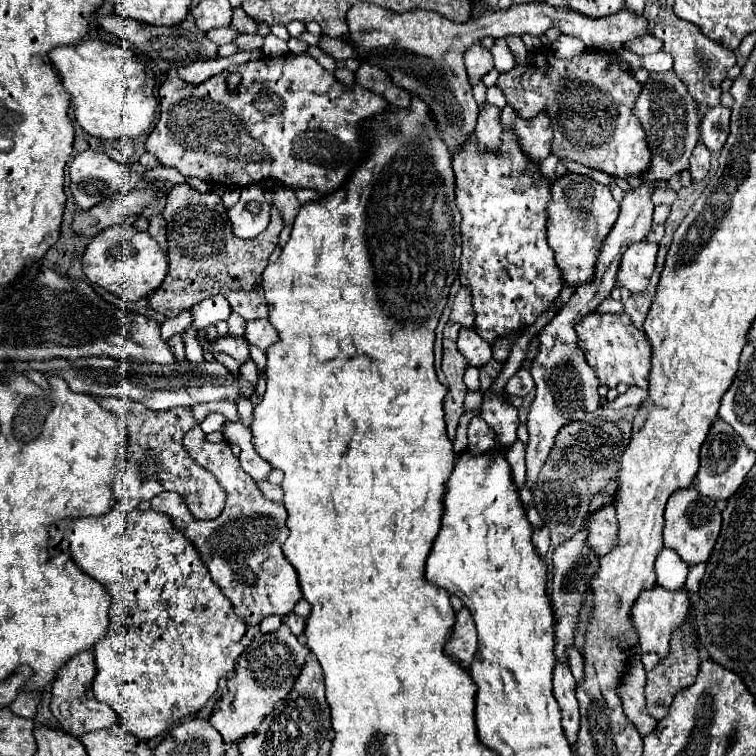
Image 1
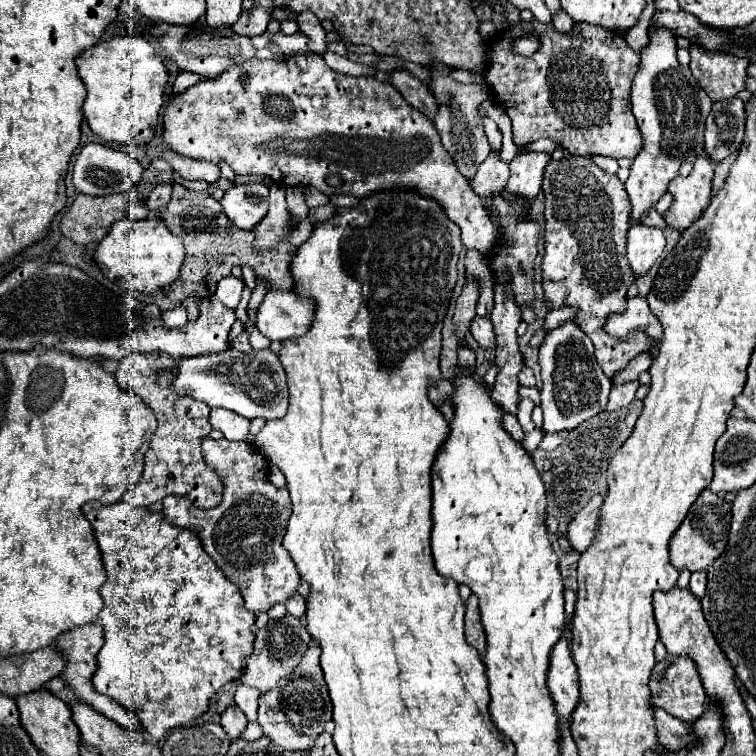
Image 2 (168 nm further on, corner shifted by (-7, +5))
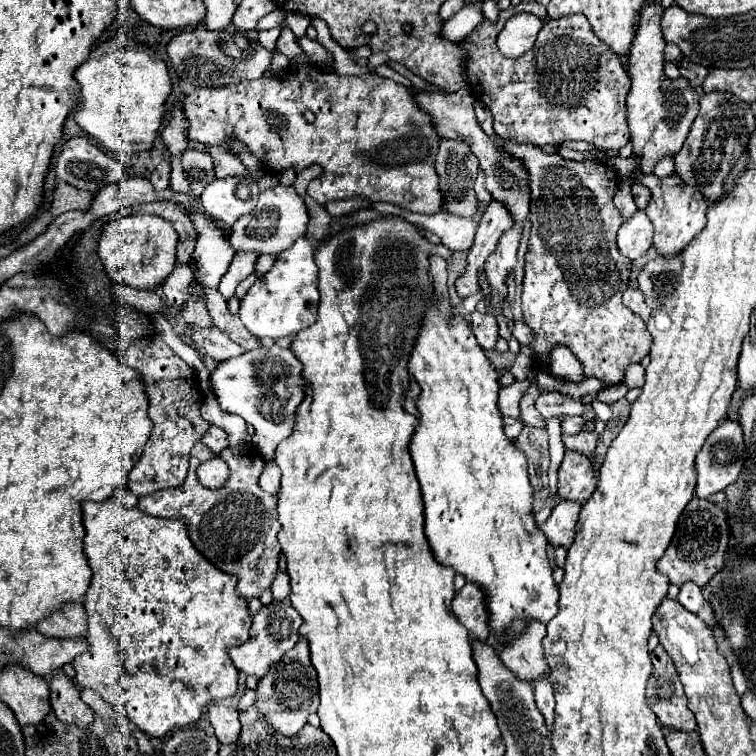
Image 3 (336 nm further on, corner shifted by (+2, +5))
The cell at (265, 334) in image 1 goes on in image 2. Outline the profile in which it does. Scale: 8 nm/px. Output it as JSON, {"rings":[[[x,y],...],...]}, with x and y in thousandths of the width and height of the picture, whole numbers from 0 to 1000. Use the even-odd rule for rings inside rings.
{"rings":[[[354,385],[341,406],[339,433],[357,451],[376,451],[397,446],[410,435],[415,422],[415,401],[410,396],[392,393],[392,388],[360,388]]]}

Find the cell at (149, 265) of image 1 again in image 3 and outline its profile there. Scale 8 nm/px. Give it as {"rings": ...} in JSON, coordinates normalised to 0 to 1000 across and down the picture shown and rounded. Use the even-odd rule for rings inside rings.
{"rings":[[[168,284],[139,295],[131,316],[131,340],[148,372],[179,382],[205,382],[229,358],[234,345],[234,306],[208,284]]]}

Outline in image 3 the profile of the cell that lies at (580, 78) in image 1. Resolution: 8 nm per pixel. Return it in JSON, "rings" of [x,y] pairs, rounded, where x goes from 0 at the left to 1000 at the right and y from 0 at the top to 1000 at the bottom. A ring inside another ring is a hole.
{"rings":[[[710,1],[676,7],[673,12],[660,17],[660,28],[649,30],[639,25],[612,54],[607,54],[618,70],[618,104],[623,123],[652,149],[652,171],[663,184],[676,184],[684,189],[705,189],[705,192],[739,192],[745,187],[779,187],[790,197],[821,197],[832,187],[829,171],[829,142],[827,128],[832,118],[832,102],[824,91],[821,75],[813,73],[798,54],[792,54],[771,20],[750,20],[731,28],[724,28],[713,41],[710,54],[702,67],[692,70],[692,75],[673,78],[665,75],[655,60],[660,33],[668,33],[673,20],[689,15],[705,15],[705,9],[716,9]]]}

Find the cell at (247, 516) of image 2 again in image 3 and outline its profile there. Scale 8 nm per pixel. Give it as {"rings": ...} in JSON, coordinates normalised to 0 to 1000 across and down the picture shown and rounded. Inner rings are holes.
{"rings":[[[261,586],[253,594],[253,615],[245,639],[237,647],[216,647],[216,652],[200,652],[200,657],[187,657],[181,665],[187,676],[202,684],[237,689],[242,687],[255,721],[284,750],[316,766],[313,784],[321,792],[343,790],[345,782],[358,776],[372,731],[372,721],[366,716],[366,705],[372,700],[366,689],[366,657],[351,652],[340,639],[348,618],[348,602],[332,586],[321,591],[300,591],[292,599],[282,599],[274,589]],[[282,604],[292,604],[306,620],[300,639],[287,649],[274,647],[261,636],[261,618]]]}

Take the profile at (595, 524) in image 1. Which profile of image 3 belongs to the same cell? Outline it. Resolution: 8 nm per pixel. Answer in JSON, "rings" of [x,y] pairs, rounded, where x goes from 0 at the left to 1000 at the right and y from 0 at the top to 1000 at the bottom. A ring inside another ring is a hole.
{"rings":[[[742,663],[729,676],[726,687],[710,697],[721,705],[724,716],[731,724],[753,724],[761,710],[761,694],[763,694],[766,676],[769,676],[769,668],[763,663]]]}

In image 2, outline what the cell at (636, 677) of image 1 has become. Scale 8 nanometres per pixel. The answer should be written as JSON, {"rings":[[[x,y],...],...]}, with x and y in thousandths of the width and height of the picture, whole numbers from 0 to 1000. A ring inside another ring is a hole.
{"rings":[[[865,938],[865,951],[868,951],[868,967],[870,967],[870,980],[876,985],[881,985],[881,991],[886,993],[897,993],[899,988],[905,988],[915,975],[910,956],[884,946],[878,938]]]}

